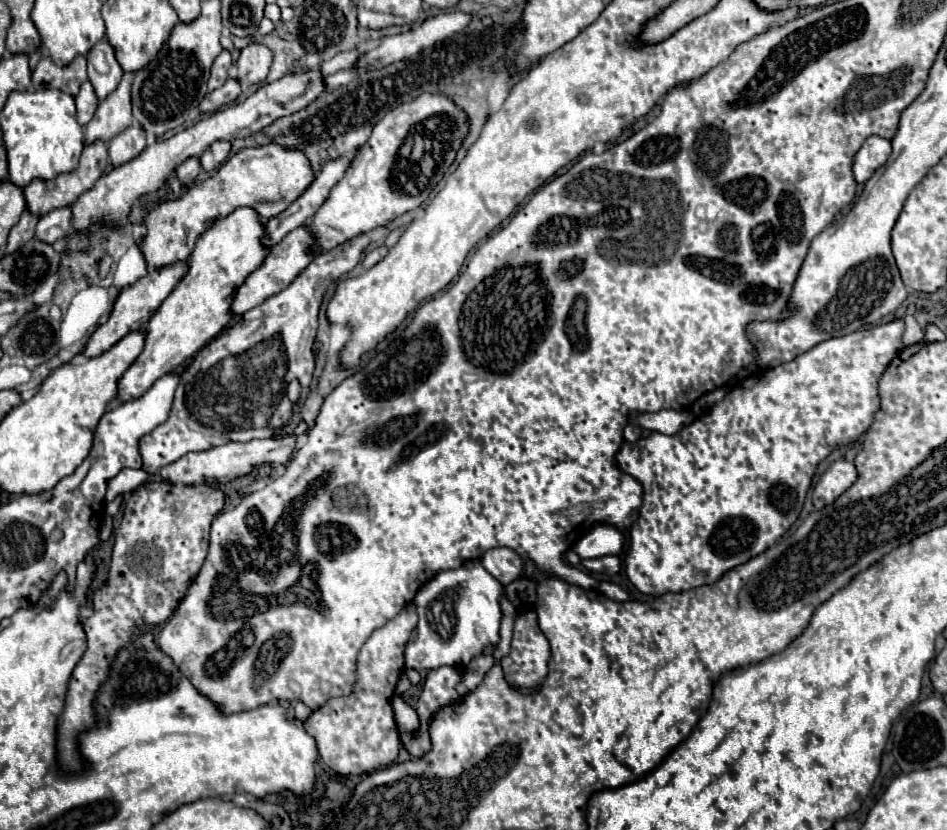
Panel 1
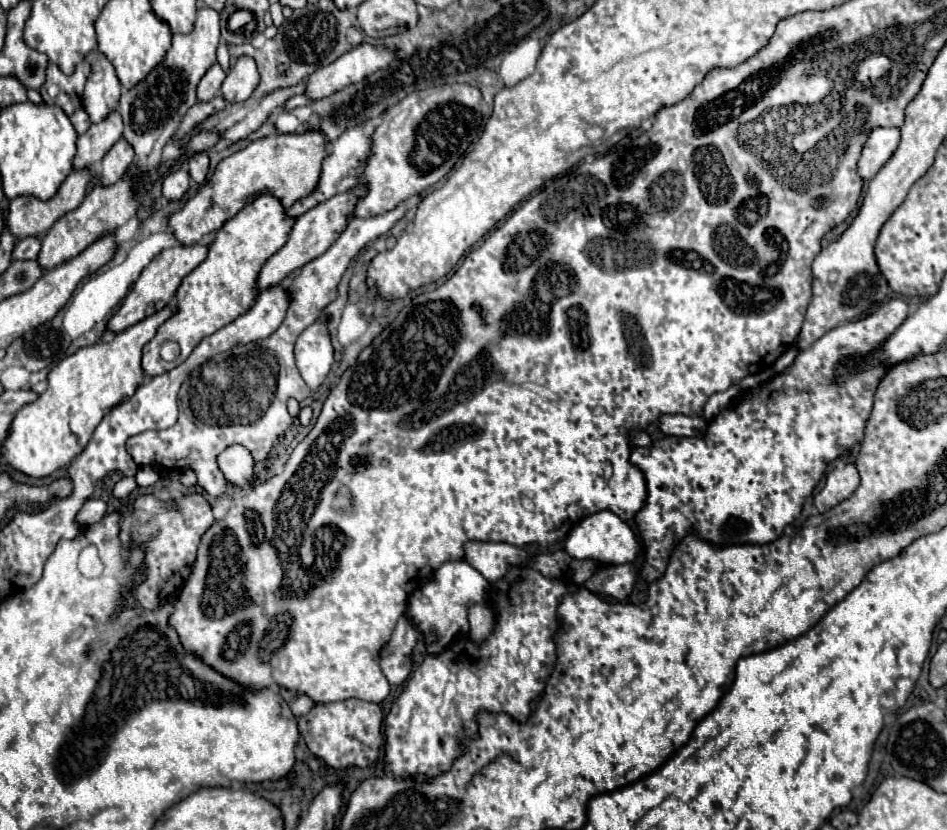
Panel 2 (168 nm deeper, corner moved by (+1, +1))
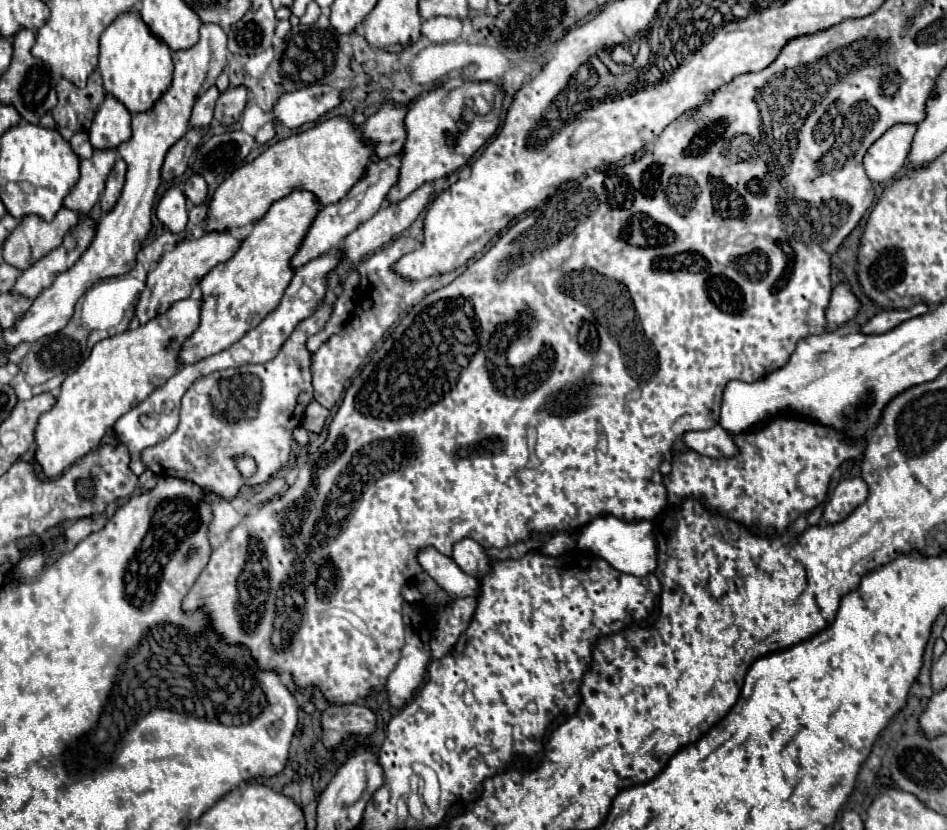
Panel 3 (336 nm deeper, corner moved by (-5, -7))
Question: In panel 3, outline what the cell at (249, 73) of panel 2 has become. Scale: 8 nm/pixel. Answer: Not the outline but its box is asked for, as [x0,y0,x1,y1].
[214,87,248,127]

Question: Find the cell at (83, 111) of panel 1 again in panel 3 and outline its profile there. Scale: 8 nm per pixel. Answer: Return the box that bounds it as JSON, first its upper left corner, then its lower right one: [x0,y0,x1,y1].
[70,133,92,159]

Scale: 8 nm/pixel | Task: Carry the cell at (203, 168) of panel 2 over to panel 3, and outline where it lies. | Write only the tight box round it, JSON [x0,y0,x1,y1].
[182,175,208,205]

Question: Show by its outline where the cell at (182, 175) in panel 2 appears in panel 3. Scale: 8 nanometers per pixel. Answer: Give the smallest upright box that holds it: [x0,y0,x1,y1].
[156,187,188,233]

